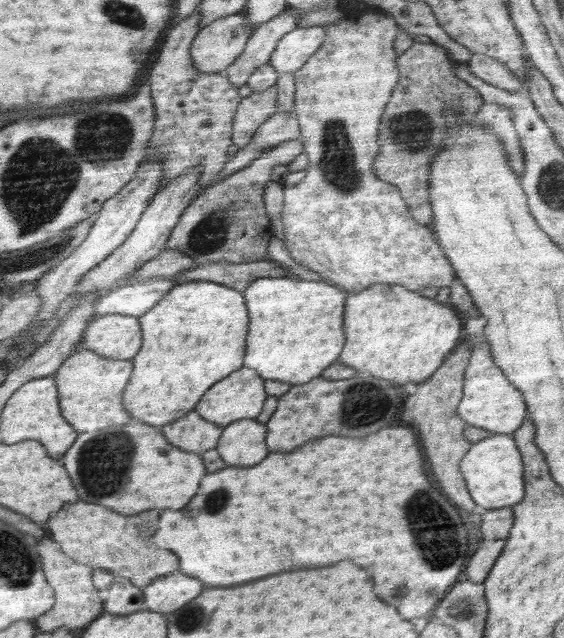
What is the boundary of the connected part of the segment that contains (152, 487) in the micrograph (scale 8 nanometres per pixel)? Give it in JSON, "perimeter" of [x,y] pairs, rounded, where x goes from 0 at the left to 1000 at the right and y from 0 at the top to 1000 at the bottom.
{"perimeter":[[[234,657],[216,668],[140,680],[106,723],[142,784],[181,790],[213,806],[291,796],[319,799],[351,771],[355,752],[367,741],[355,712],[319,705],[298,693],[282,671]]]}

